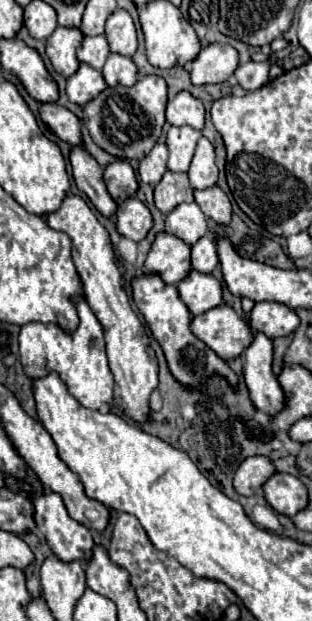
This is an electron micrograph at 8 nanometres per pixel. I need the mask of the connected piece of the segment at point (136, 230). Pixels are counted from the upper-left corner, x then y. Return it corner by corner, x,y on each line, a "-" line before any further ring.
127,198
119,202
117,232
133,242
141,242
153,228
153,216
139,198

